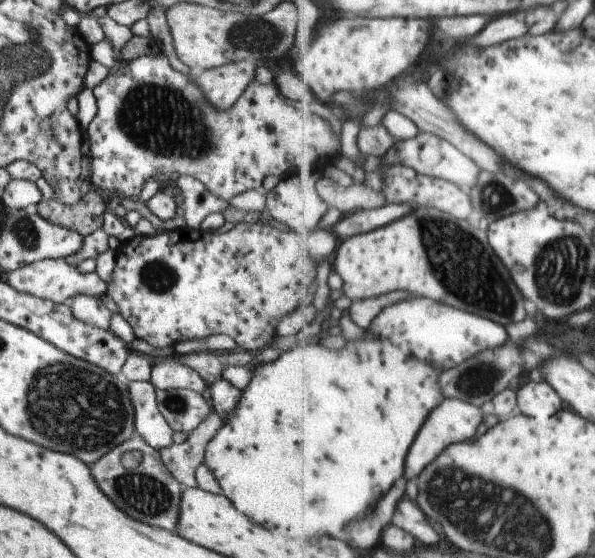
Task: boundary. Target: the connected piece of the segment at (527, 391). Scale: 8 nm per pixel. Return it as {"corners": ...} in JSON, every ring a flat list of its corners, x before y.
{"corners":[[528,381,517,391,519,412,525,415,547,419,565,407,562,397,549,382]]}

